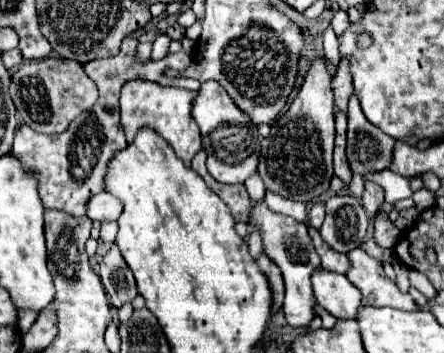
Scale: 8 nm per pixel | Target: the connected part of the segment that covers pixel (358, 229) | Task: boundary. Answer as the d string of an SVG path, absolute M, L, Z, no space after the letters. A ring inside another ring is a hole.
M334 195L326 201L326 219L320 227L322 239L338 253L350 253L364 243L368 217L360 199Z

